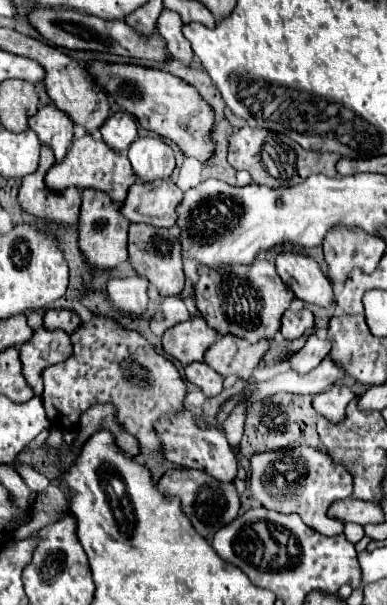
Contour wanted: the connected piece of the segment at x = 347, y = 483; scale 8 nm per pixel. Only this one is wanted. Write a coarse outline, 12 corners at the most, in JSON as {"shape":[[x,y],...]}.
{"shape":[[326,450],[252,454],[250,496],[298,514],[324,536],[352,494],[352,474]]}

